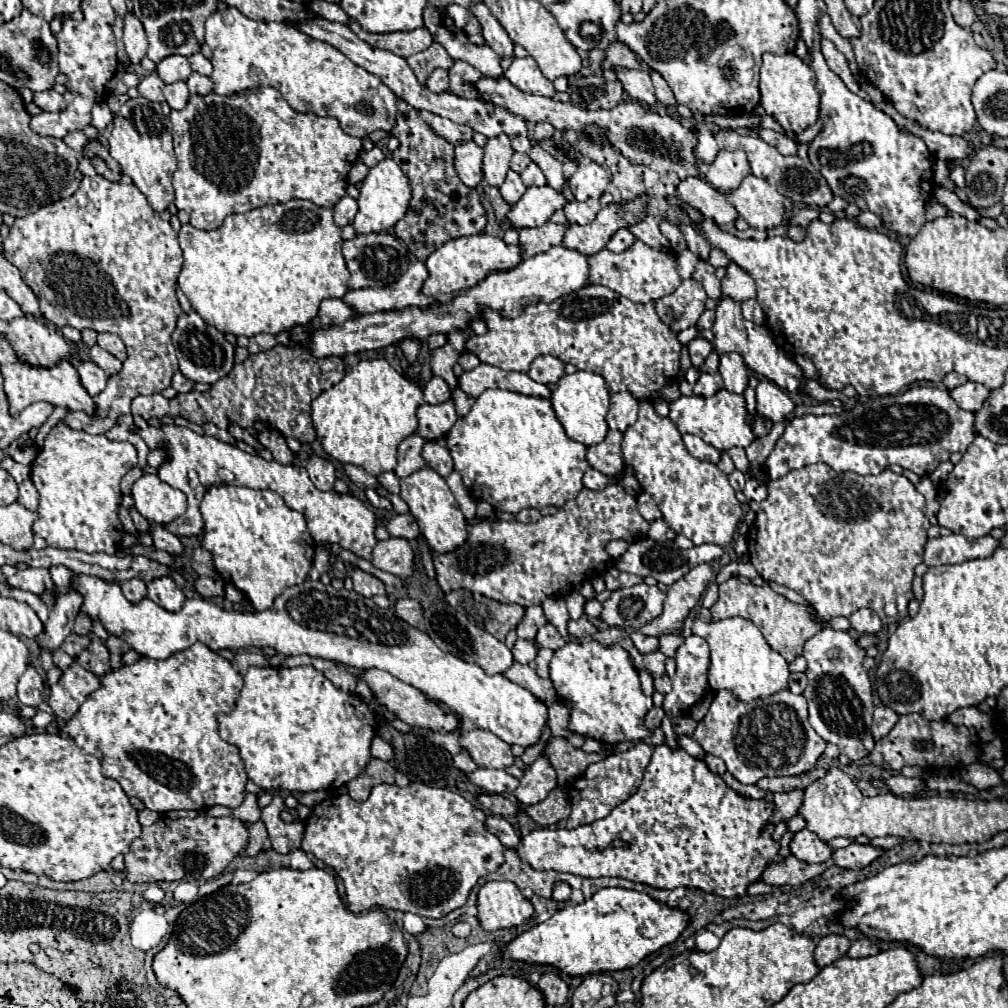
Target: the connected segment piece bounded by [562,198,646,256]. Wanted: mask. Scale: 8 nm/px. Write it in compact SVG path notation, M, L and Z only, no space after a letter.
M636 198L636 200L626 202L622 210L616 204L608 204L598 212L594 222L586 224L586 226L570 224L564 232L562 246L578 250L584 256L592 256L606 246L606 242L612 238L612 234L618 228L636 224L644 214L646 214L646 200L644 198Z

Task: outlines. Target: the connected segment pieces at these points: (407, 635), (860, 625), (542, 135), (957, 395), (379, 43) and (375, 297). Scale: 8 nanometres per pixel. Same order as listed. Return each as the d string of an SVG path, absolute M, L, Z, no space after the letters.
M74 574L70 588L84 598L80 606L82 614L98 620L108 634L122 638L132 650L148 658L164 660L194 642L202 642L210 650L272 646L276 648L276 656L270 658L270 666L274 668L282 666L282 658L286 656L308 654L358 670L376 666L392 672L398 680L420 688L428 698L440 700L462 718L472 720L476 728L484 728L504 742L522 748L534 746L548 722L546 704L532 692L502 674L488 676L478 664L442 652L428 634L408 626L390 608L382 610L354 590L334 590L322 582L302 582L286 588L274 600L274 606L264 612L228 612L204 598L186 600L178 612L168 612L148 598L132 604L124 598L116 582L106 582L96 576Z
M862 608L862 610L854 612L850 616L850 622L852 622L852 630L856 630L858 634L878 634L880 628L882 628L882 622L880 622L878 614L868 610L868 608Z
M536 122L534 126L534 138L538 140L546 140L546 138L552 138L554 134L554 126L548 124L548 122Z
M966 382L954 390L950 390L950 396L956 400L956 404L962 408L962 410L970 410L970 412L976 412L982 402L988 398L988 390L982 386L982 384L976 384L976 382Z
M350 20L350 30L356 32L356 36L360 36L364 42L372 44L374 48L382 48L388 50L392 54L398 56L412 56L416 52L426 50L432 44L432 36L426 28L416 28L410 32L388 32L388 34L372 34L360 28L360 24L356 24L356 20Z
M412 260L408 272L400 280L396 280L396 284L390 284L390 286L384 286L384 288L348 290L342 300L356 314L402 310L402 308L408 308L408 306L428 308L436 300L432 296L424 296L422 290L420 290L426 278L428 278L426 266L420 260Z

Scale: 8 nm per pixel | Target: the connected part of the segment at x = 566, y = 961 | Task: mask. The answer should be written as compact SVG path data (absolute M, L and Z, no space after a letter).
M602 888L590 900L566 906L546 922L522 932L502 948L504 960L554 966L566 976L614 972L636 966L648 954L672 944L688 926L688 914L624 888Z

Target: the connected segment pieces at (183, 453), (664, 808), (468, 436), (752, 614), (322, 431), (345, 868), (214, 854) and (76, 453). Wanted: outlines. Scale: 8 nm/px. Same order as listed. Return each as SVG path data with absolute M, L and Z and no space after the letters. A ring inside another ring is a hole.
M148 426L146 430L138 430L138 434L144 438L144 442L150 448L158 448L158 446L162 446L162 442L166 442L168 448L172 450L172 458L158 468L158 476L160 476L160 480L170 484L172 488L182 490L188 498L188 510L180 518L164 524L164 528L168 528L176 536L198 536L202 532L204 520L202 520L198 506L200 506L204 494L208 492L208 488L218 486L221 478L222 483L225 484L236 482L236 486L246 486L246 488L254 488L254 490L270 488L276 494L280 494L288 508L304 514L306 524L308 524L308 532L312 534L316 544L320 544L320 542L340 544L342 548L348 548L356 556L368 560L374 544L378 542L374 538L376 516L372 514L372 510L364 502L354 498L352 494L338 496L334 490L330 490L330 492L318 490L310 482L308 472L302 466L284 466L278 462L268 462L260 456L252 456L248 452L242 452L236 446L220 442L218 438L200 436L200 434L196 434L188 428L182 428L182 426L162 426L162 428Z
M666 744L662 746L656 746L654 752L652 752L652 758L650 758L650 764L644 772L644 782L642 786L638 788L638 792L634 796L630 796L624 804L616 806L606 818L602 820L596 820L592 824L586 824L586 826L580 826L580 828L574 828L574 830L566 830L566 828L540 828L540 830L532 830L528 832L526 836L522 836L520 840L520 848L516 848L518 856L522 862L528 862L534 870L556 870L556 872L570 872L570 874L578 874L578 876L586 876L586 878L598 878L598 876L620 876L620 878L626 878L626 880L632 880L632 882L642 882L642 884L648 884L648 886L654 886L654 888L678 888L678 886L684 886L684 888L700 888L704 892L710 892L710 894L718 894L718 896L724 896L724 898L736 898L736 896L744 896L746 894L746 886L750 886L752 882L760 880L764 868L770 864L770 862L778 862L782 860L778 856L778 842L774 842L770 838L774 826L766 826L766 820L768 816L772 814L772 808L774 804L768 804L766 800L752 800L752 798L744 798L740 794L736 794L732 788L728 788L724 784L724 780L718 776L718 774L712 774L708 770L708 766L704 764L704 760L698 760L698 758L692 758L690 754L686 754L684 750L672 750L668 748ZM612 840L626 840L630 844L630 848L614 848L610 846Z
M492 388L482 392L472 410L458 418L456 424L446 434L446 448L456 462L454 470L462 476L464 488L470 492L474 500L484 500L492 504L498 512L518 514L524 508L544 508L544 506L562 506L564 502L578 496L584 488L582 476L590 468L586 462L586 446L572 442L562 424L556 420L550 400L516 394L510 390Z
M730 578L718 586L718 600L710 608L710 614L712 614L714 622L724 620L724 618L732 618L732 616L740 616L740 618L750 620L764 634L768 646L772 650L780 652L786 658L786 662L792 662L796 656L800 656L804 642L808 638L812 638L822 628L822 624L812 620L808 606L788 602L784 596L776 594L768 584L764 584L764 586L744 584L738 578Z
M384 358L362 360L338 384L312 400L312 424L326 454L380 476L396 468L398 444L416 432L416 410L424 404L422 390L398 374Z
M412 782L408 788L378 784L364 802L340 794L316 804L304 826L302 850L314 854L342 878L346 904L352 912L392 908L426 918L442 918L466 902L478 878L496 872L504 862L504 846L484 828L484 820L484 810L446 788L432 788L420 782Z
M198 814L196 818L160 818L152 826L142 828L142 834L130 844L128 854L124 854L124 872L126 880L144 884L144 882L174 882L174 880L210 880L216 878L228 862L238 856L248 844L248 828L238 818L212 818Z
M60 420L46 436L30 468L30 478L40 494L34 534L42 536L52 548L116 554L124 536L118 520L120 480L136 464L136 448L130 442L112 442L104 434L92 436L72 430Z

